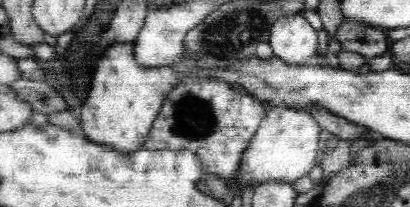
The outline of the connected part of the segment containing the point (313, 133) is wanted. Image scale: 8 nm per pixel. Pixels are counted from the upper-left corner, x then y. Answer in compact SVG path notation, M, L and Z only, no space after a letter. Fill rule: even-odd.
M269 108L260 123L247 152L241 154L241 188L247 184L257 186L270 182L271 179L275 182L293 183L311 172L311 168L317 164L319 136L323 130L309 111L300 108Z

